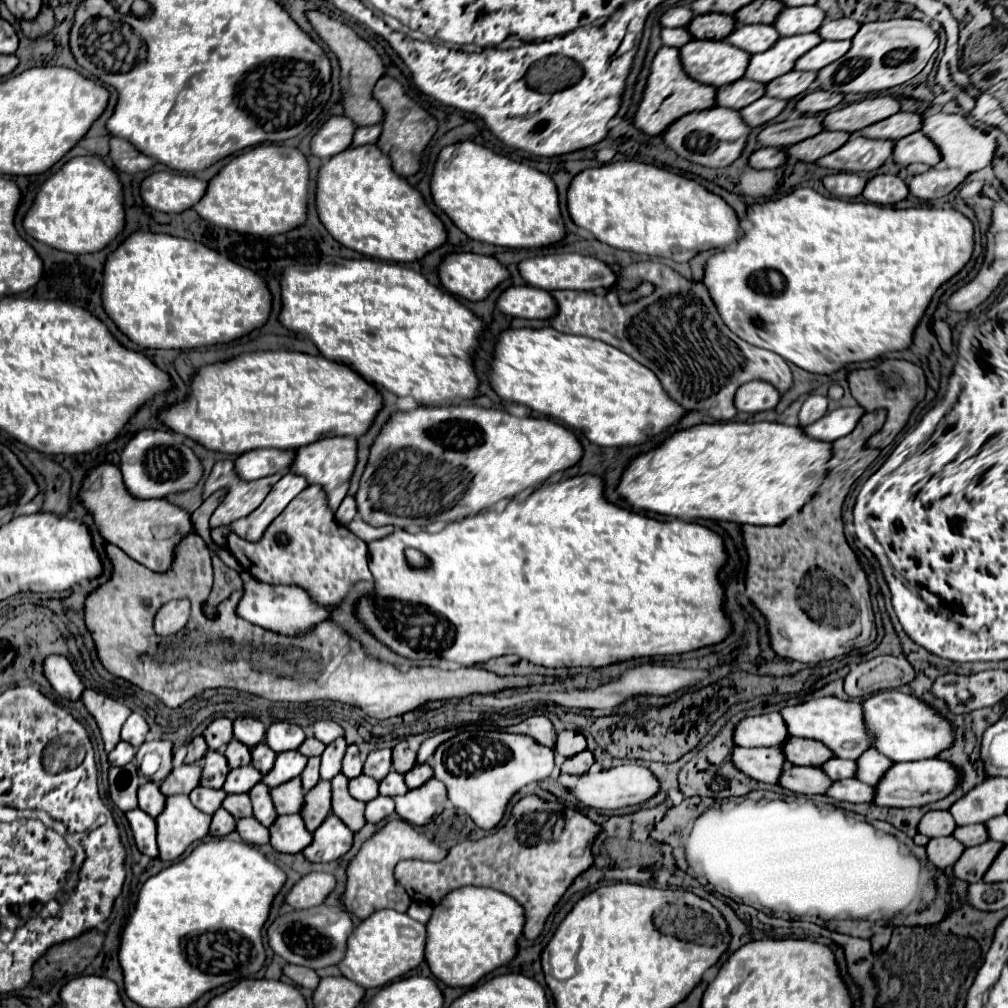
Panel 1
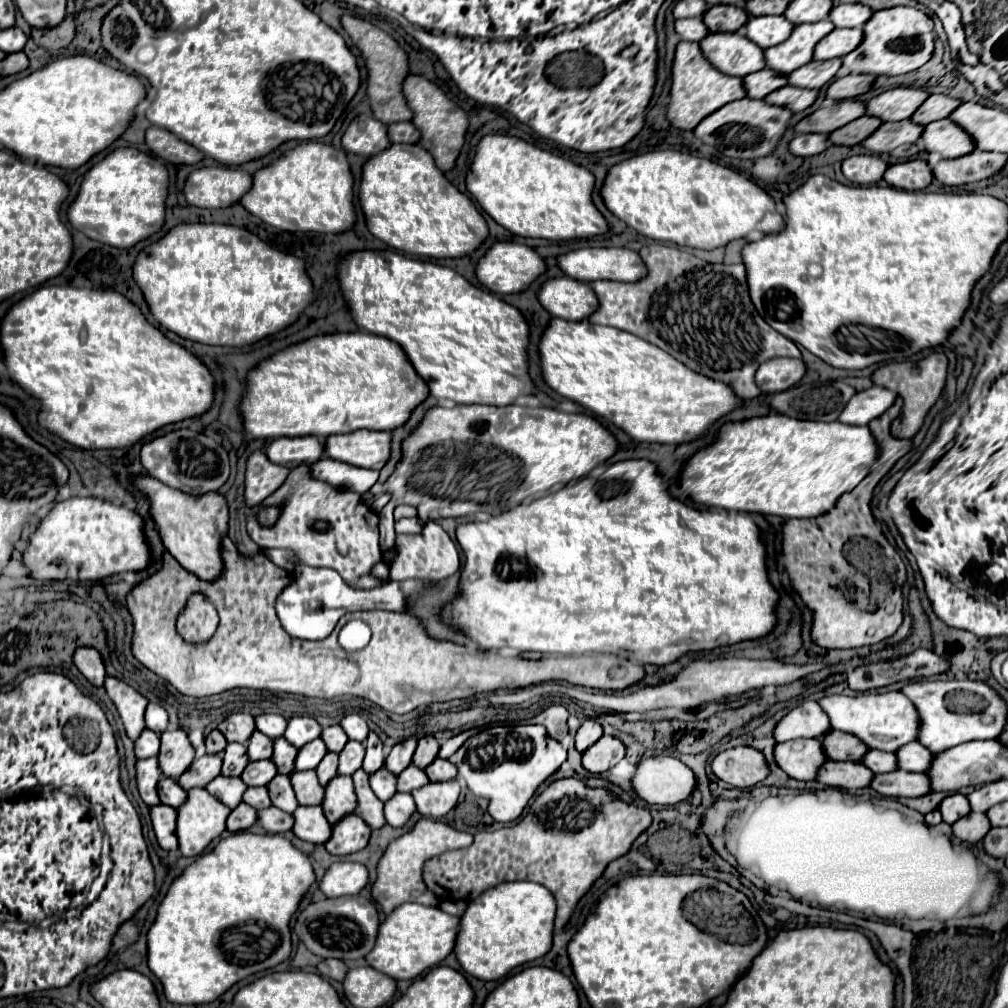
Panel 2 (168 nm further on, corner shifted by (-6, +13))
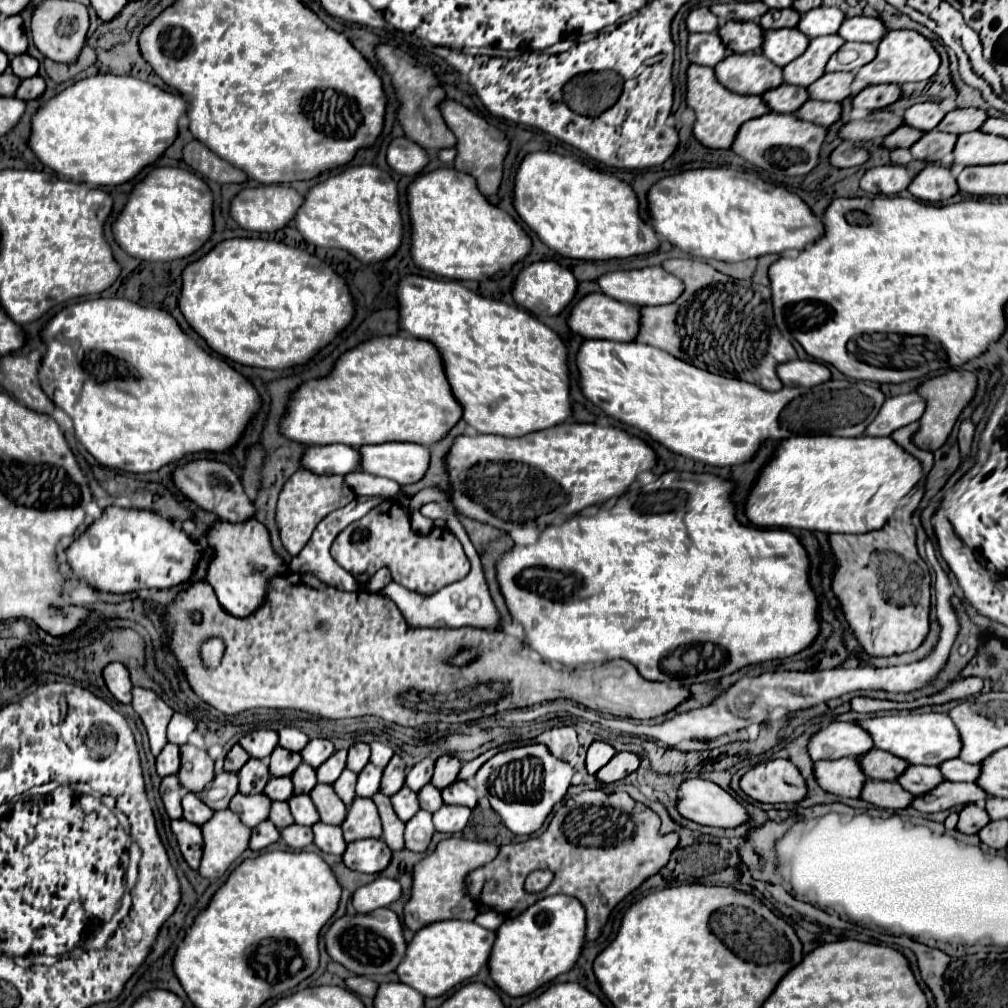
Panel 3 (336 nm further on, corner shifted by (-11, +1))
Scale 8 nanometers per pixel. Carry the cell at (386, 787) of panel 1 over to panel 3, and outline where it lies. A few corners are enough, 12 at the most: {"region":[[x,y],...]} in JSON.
{"region":[[427,784],[419,792],[421,808],[437,812],[443,806],[441,790]]}

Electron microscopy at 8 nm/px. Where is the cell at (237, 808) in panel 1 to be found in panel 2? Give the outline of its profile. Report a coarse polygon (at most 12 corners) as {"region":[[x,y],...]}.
{"region":[[264,786],[248,788],[242,800],[256,810],[270,806]]}

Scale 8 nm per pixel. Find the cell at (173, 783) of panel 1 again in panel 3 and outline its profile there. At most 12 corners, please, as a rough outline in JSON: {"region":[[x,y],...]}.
{"region":[[219,774],[201,800],[213,810],[229,808],[239,792],[237,774]]}

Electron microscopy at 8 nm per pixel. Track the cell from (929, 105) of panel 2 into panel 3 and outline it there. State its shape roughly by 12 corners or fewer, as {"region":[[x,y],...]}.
{"region":[[979,108],[951,110],[941,132],[965,134],[979,130],[987,112]]}

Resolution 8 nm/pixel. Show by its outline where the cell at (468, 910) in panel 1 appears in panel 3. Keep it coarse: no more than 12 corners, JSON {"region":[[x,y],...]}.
{"region":[[547,896],[497,930],[489,970],[509,996],[569,972],[585,908]]}

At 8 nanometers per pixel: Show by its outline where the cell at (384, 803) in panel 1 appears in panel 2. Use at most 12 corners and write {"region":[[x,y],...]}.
{"region":[[396,792],[384,802],[384,818],[400,828],[414,810],[410,794]]}

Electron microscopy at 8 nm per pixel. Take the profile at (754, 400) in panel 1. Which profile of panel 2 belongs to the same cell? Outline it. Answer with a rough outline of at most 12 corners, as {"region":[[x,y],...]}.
{"region":[[774,358],[756,372],[762,394],[792,388],[804,376],[802,360]]}

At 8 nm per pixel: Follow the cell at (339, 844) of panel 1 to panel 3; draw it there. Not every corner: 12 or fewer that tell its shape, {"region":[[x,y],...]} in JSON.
{"region":[[379,838],[351,842],[345,866],[365,874],[383,872],[391,848]]}

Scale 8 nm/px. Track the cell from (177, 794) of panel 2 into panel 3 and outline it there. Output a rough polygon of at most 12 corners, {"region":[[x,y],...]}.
{"region":[[197,794],[183,798],[183,818],[201,826],[213,810]]}

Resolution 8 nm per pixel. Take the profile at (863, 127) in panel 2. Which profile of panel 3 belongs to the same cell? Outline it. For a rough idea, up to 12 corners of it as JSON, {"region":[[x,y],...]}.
{"region":[[897,128],[883,146],[889,150],[911,148],[923,138],[923,130]]}

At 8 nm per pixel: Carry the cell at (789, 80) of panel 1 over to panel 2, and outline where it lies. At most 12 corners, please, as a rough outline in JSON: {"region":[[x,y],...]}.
{"region":[[812,60],[788,74],[788,84],[822,88],[842,60]]}

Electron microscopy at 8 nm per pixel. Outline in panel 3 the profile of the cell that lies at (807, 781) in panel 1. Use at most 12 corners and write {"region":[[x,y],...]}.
{"region":[[867,780],[863,800],[905,810],[915,794],[897,782]]}

